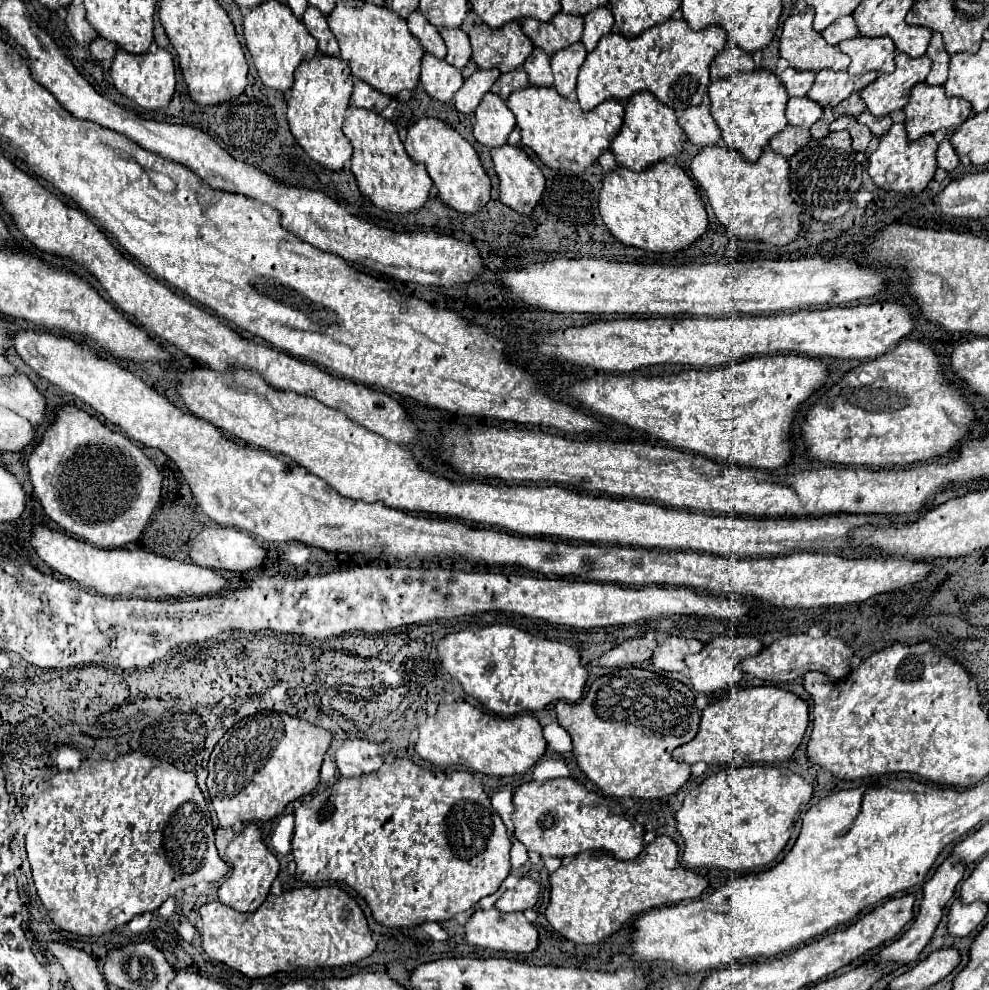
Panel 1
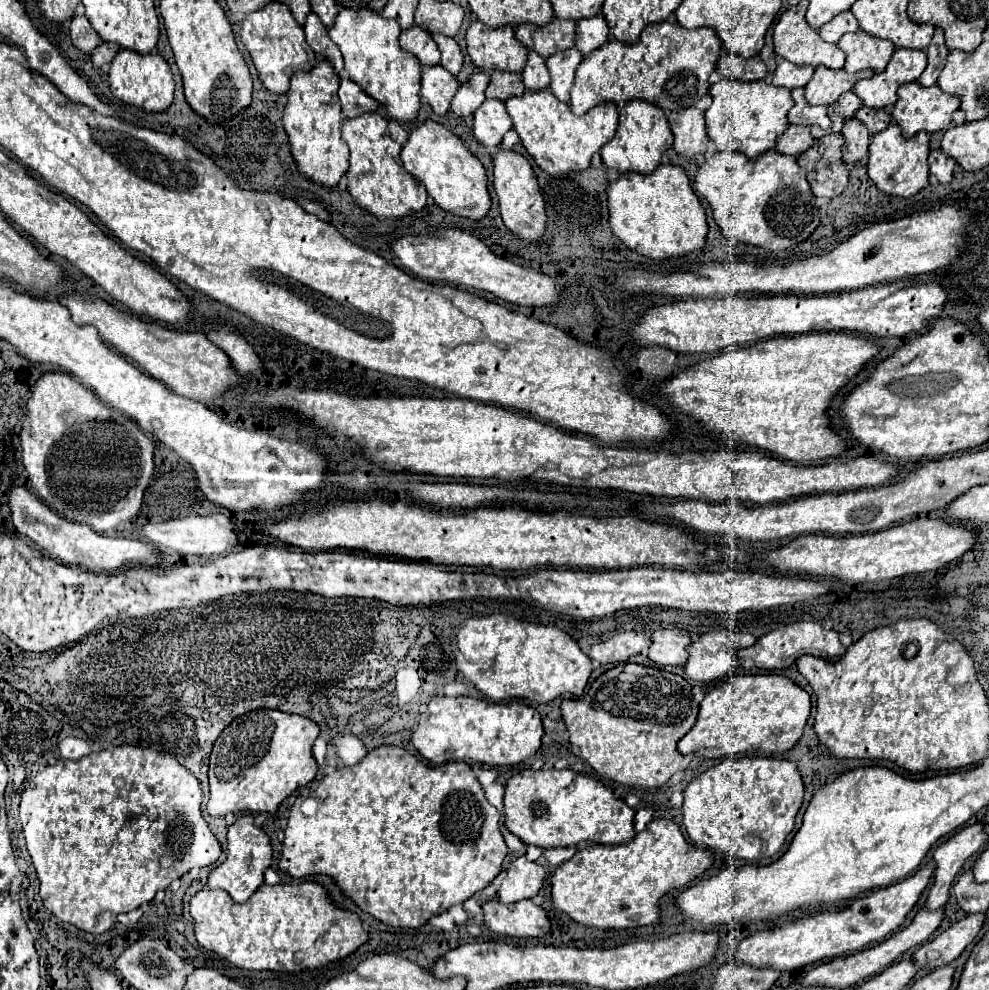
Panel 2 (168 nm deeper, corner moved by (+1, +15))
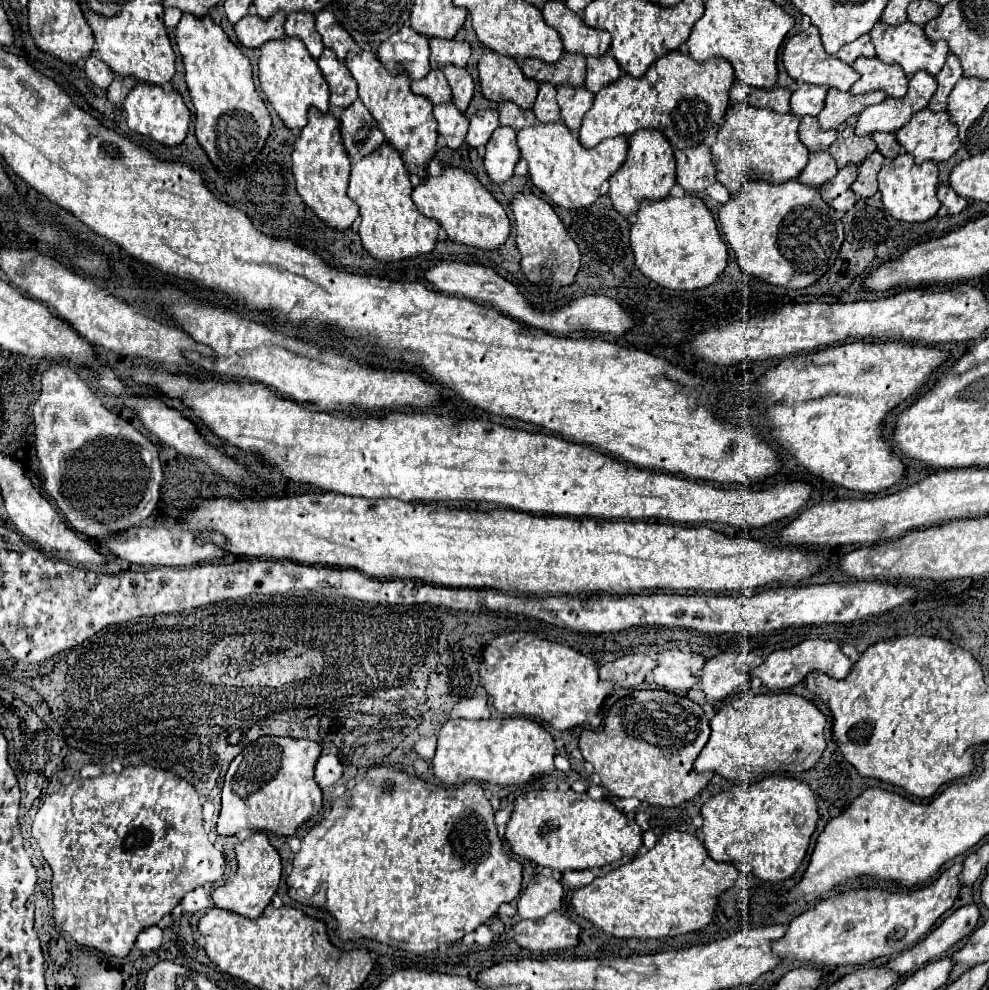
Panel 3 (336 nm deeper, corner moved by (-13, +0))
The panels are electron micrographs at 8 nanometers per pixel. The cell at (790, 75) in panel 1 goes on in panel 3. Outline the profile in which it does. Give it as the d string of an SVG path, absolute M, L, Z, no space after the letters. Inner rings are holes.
M801 83L797 91L791 95L791 113L805 117L805 115L819 115L825 105L825 95L829 87L823 85L807 85Z

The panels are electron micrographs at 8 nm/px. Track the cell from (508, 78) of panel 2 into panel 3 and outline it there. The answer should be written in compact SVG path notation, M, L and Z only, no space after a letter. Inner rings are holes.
M503 103L499 107L499 121L501 121L501 125L513 127L515 131L521 131L521 129L537 123L533 111L523 111L523 109L515 107L513 103Z

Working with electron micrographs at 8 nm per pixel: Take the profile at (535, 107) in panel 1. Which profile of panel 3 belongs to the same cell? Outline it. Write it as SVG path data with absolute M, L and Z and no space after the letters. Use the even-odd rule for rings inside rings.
M537 123L517 133L517 145L521 149L521 159L527 161L529 179L541 193L563 209L583 209L593 205L601 195L601 185L623 165L629 147L627 139L607 139L599 143L599 147L585 151L577 141L579 139L571 135L563 123Z

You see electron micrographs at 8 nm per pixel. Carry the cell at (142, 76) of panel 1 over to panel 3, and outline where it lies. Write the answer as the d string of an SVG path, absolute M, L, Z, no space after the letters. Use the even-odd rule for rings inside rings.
M137 83L137 87L133 87L133 91L127 95L125 103L125 117L127 117L127 125L131 131L137 131L139 135L145 135L155 141L159 141L161 145L167 147L175 147L179 145L189 129L189 109L185 107L181 95L175 89L169 87L159 87L159 85L147 85L147 83Z

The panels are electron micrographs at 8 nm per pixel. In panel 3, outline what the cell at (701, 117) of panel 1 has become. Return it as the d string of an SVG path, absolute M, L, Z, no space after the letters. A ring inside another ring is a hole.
M699 145L699 147L689 147L687 151L679 151L679 155L675 155L677 159L677 183L685 189L687 195L693 193L701 193L705 191L709 185L715 183L715 167L711 163L711 153L707 145Z

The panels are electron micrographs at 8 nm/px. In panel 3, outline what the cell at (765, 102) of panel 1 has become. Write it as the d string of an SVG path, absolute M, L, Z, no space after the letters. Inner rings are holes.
M733 105L719 127L717 143L711 145L717 181L729 191L731 197L735 197L747 181L767 181L781 185L785 181L797 179L809 161L809 151L803 147L797 127L799 117L791 113L779 115L767 109Z

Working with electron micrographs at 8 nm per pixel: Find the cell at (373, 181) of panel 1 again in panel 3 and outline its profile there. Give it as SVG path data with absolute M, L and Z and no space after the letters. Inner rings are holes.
M383 143L375 151L375 155L369 155L367 159L353 163L347 195L359 205L359 215L361 215L359 237L363 249L373 259L389 263L389 261L401 261L401 259L425 255L435 249L439 225L431 219L423 219L423 215L415 211L415 205L411 201L411 191L413 187L407 169L403 167L399 153L389 143Z

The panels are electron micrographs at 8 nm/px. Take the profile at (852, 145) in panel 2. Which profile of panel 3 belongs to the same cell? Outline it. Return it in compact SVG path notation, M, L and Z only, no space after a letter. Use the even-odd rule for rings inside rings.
M871 153L859 167L859 177L853 183L853 193L859 199L869 199L877 193L877 173L883 165L881 153Z

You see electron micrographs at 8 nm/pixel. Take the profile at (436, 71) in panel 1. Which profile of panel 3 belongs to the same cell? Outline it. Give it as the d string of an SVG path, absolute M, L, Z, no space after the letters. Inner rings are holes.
M443 103L443 107L435 107L433 115L437 119L437 131L445 139L445 145L449 149L459 149L467 137L467 117L453 103Z

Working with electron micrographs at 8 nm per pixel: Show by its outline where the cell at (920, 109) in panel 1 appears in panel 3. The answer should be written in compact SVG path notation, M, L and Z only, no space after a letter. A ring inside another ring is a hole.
M923 109L923 111L917 111L911 121L901 127L897 133L895 133L895 139L905 147L905 151L909 155L915 157L915 163L923 163L923 161L947 161L957 149L959 149L959 137L957 137L957 127L947 119L947 113L941 111L941 113L931 113L929 109Z

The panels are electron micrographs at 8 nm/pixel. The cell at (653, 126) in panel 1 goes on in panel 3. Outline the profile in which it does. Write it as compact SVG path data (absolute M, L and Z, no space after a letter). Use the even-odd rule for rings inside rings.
M637 131L635 135L631 135L627 161L621 165L619 171L611 175L609 183L611 183L609 197L613 209L623 217L633 215L643 199L649 201L665 199L671 187L675 185L675 157L671 145L667 145L667 139L663 139L659 131Z

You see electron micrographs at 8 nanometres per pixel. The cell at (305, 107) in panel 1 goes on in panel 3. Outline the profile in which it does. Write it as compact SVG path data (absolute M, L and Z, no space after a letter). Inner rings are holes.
M309 111L309 123L301 129L301 135L293 151L293 177L297 193L303 203L331 229L345 231L353 225L359 211L351 199L347 199L349 183L349 159L339 143L339 121L333 113L319 115L319 111Z

